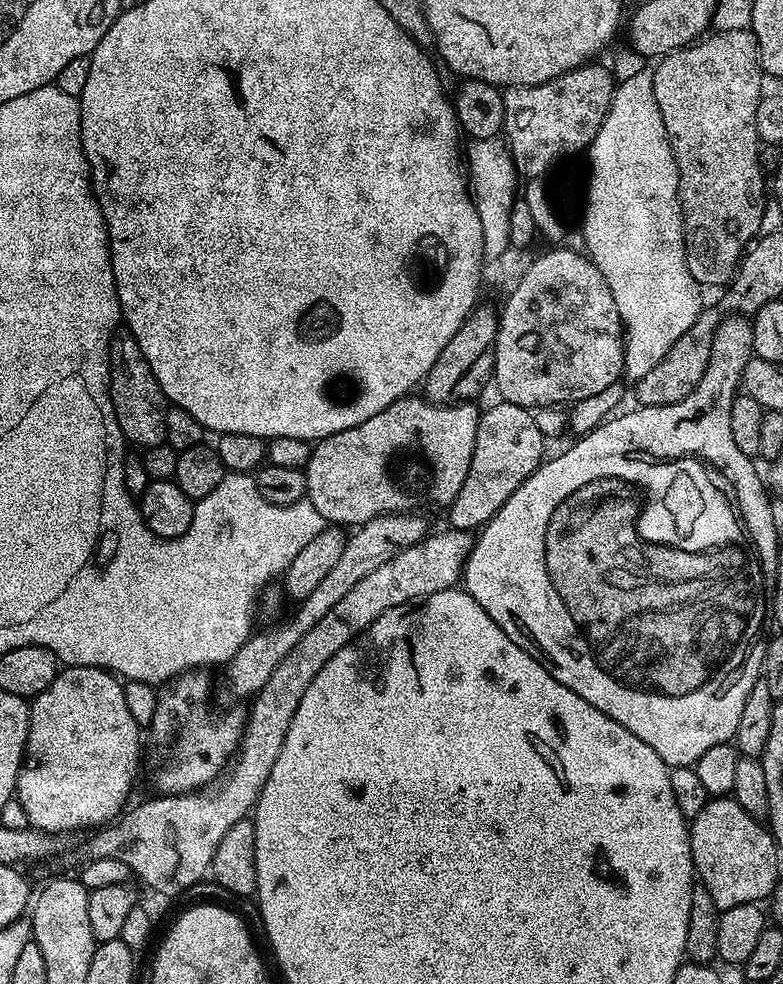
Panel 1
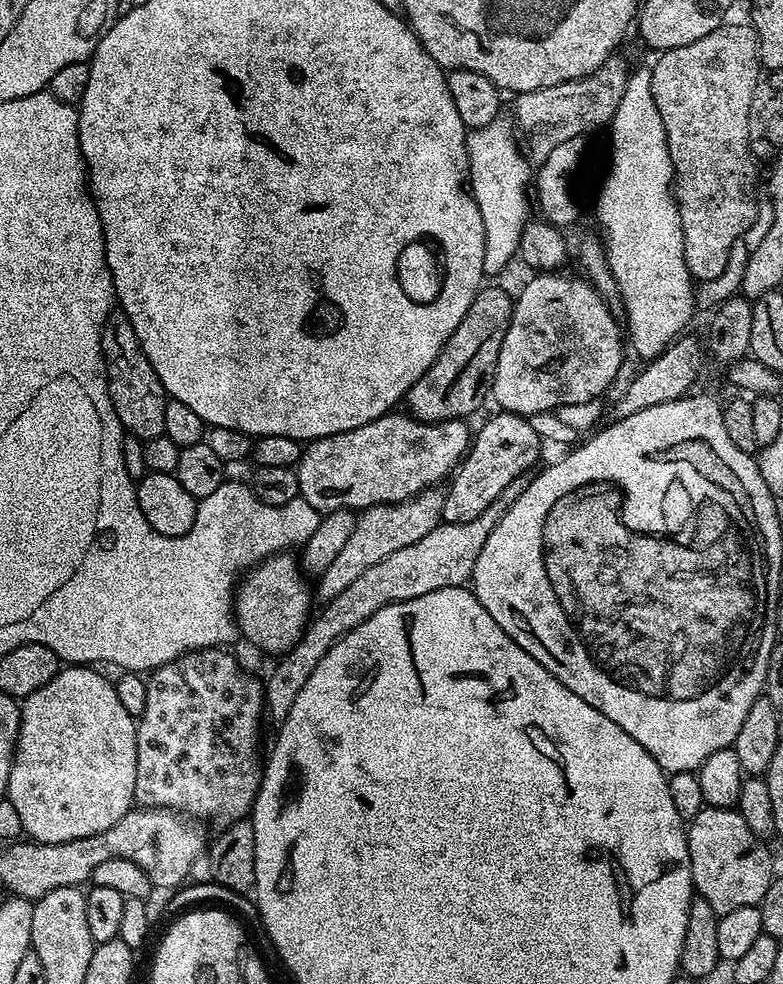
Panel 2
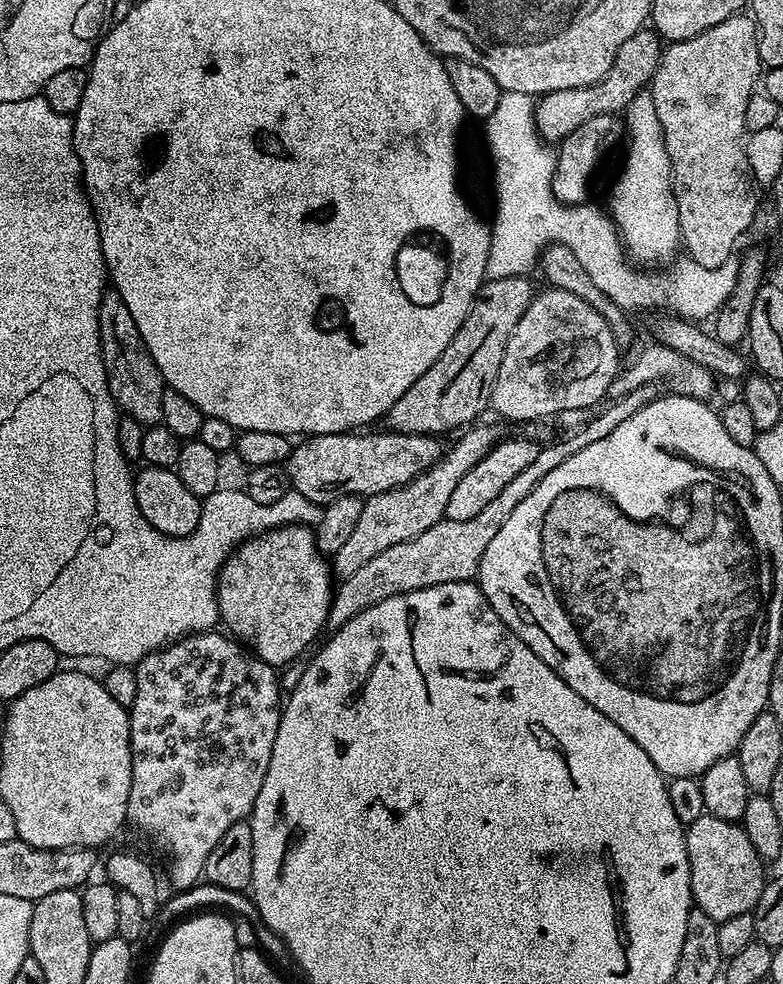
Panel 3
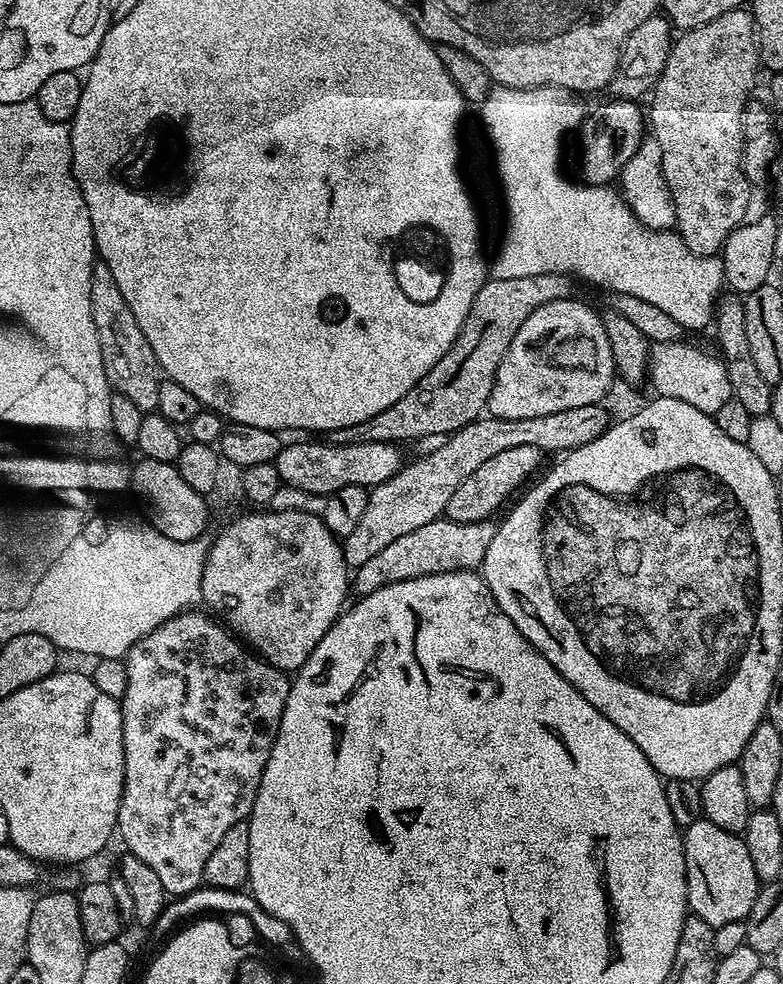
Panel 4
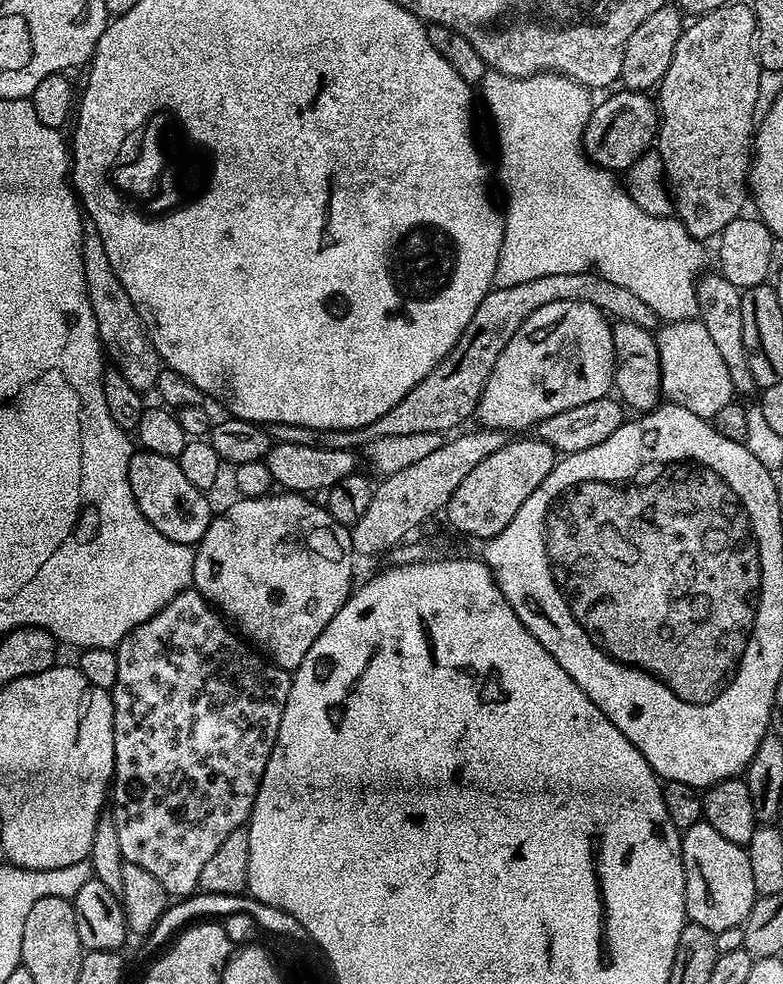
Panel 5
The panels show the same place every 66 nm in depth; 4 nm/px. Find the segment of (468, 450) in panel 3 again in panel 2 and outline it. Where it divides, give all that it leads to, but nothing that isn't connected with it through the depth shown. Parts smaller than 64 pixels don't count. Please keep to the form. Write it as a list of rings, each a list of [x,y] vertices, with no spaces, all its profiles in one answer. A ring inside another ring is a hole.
[[[440,486],[424,488],[417,496],[411,496],[397,504],[379,504],[363,509],[357,515],[354,531],[351,532],[346,546],[342,546],[338,558],[330,562],[326,571],[319,573],[319,599],[320,596],[324,602],[334,599],[338,594],[342,594],[342,590],[346,590],[346,586],[350,586],[350,582],[354,582],[354,578],[358,578],[365,570],[370,570],[370,566],[382,562],[382,558],[387,558],[397,550],[403,550],[405,546],[418,542],[418,538],[430,534],[430,530],[434,530],[442,522],[444,493],[445,489]]]

